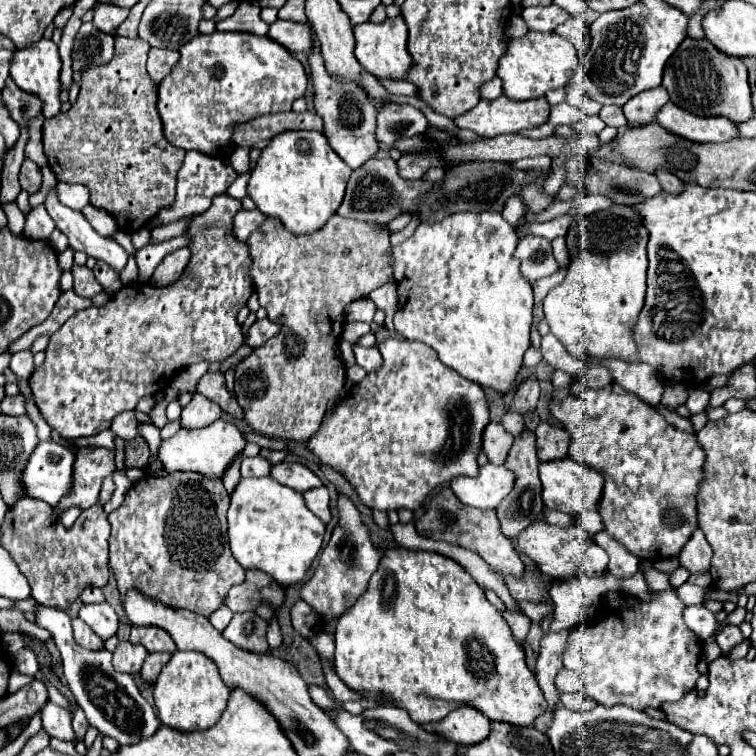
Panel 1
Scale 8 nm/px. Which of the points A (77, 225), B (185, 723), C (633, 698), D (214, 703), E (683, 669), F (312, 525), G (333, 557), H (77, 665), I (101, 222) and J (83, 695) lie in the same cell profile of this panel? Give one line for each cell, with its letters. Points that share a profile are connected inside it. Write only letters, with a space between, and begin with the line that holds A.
A
B D
C E
F
G
H J
I

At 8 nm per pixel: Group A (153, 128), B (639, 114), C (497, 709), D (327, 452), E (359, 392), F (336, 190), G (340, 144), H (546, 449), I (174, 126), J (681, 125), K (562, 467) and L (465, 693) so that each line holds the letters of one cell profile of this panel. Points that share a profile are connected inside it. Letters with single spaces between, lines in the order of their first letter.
A
B
C L
D E
F
G
H
I
J
K

